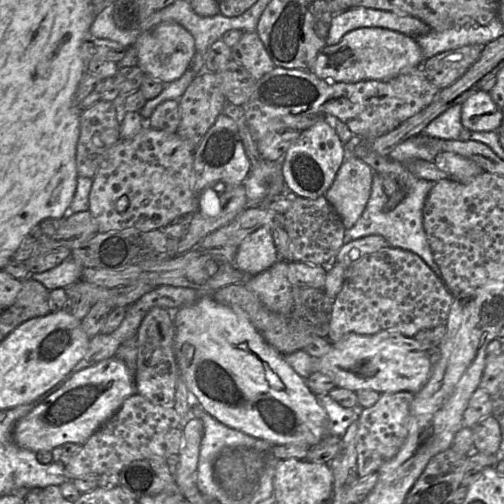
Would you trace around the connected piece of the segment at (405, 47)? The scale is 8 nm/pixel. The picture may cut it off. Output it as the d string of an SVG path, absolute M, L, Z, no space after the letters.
M363 27L345 34L335 45L326 45L317 55L310 71L327 81L357 83L385 80L407 70L422 67L424 58L415 38L378 27Z

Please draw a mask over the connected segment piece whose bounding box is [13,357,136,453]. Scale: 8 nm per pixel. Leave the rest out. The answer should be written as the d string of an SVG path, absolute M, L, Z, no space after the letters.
M116 357L102 360L94 366L75 373L61 388L20 419L13 430L14 441L18 446L35 453L51 452L54 448L65 443L83 445L99 427L119 410L124 400L134 393L136 393L134 375L131 374L126 364Z

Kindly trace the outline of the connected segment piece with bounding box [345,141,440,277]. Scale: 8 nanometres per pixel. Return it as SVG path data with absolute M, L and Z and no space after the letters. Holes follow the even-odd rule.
M368 141L360 143L355 148L353 155L365 162L373 170L374 175L365 209L354 226L345 230L345 241L361 239L370 235L380 235L385 238L389 246L410 251L419 256L440 277L440 270L434 260L423 227L423 208L434 182L420 179L413 175L404 164L379 155L371 148ZM381 175L388 175L394 179L398 183L399 189L405 192L402 201L389 212L383 210L388 196L384 191Z

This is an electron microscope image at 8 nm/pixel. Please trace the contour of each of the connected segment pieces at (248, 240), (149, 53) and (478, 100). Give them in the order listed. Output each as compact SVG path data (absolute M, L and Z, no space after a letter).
M262 226L246 236L235 250L235 265L254 276L270 268L279 259L271 229Z
M161 23L143 32L132 45L137 53L138 66L141 70L163 83L179 79L189 68L196 53L193 35L178 23Z
M479 90L470 95L461 104L461 124L462 126L473 132L491 132L497 131L503 120L503 110L500 109L491 98L490 94Z

